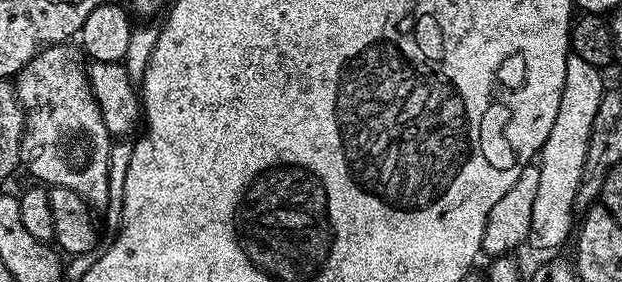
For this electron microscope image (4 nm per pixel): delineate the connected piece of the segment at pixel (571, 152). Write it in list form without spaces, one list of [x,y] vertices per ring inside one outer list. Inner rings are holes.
[[[576,54],[567,55],[561,108],[557,108],[557,120],[553,120],[553,128],[549,128],[549,136],[543,140],[541,157],[537,162],[540,180],[534,199],[529,242],[539,250],[555,250],[570,234],[572,237],[571,213],[577,210],[575,197],[583,182],[585,152],[589,152],[593,116],[597,116],[599,96],[605,86],[599,74],[600,67],[588,64]]]

